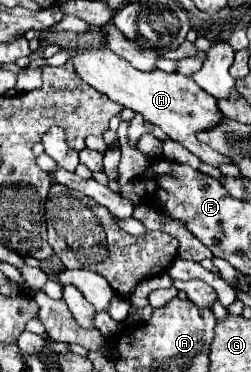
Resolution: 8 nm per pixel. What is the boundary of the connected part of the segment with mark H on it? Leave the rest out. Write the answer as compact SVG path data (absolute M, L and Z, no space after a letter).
M107 47L87 49L85 53L73 57L71 61L75 65L75 71L93 89L105 93L115 103L143 115L145 121L161 127L169 139L187 147L203 163L207 163L211 167L219 167L223 163L233 163L231 157L223 157L221 153L217 153L209 145L197 141L197 133L209 131L209 129L213 129L213 125L219 125L223 115L217 109L217 99L213 99L197 83L193 83L191 77L177 75L177 73L165 73L159 69L139 71L133 65L129 65L129 61L111 53Z

